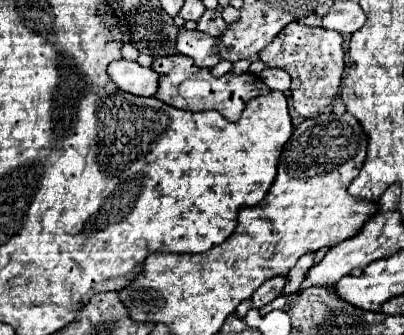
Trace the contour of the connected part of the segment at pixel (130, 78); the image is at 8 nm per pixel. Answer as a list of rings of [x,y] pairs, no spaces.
[[[115,60],[107,66],[107,74],[123,92],[129,92],[135,96],[155,96],[157,92],[155,70],[145,68],[139,62]]]

